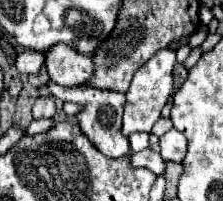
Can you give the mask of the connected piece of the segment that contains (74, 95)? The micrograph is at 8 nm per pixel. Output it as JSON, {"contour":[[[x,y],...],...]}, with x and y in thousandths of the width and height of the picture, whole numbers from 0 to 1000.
{"contour":[[[220,398],[211,408],[220,468],[274,498],[318,498],[318,507],[363,507],[381,537],[345,567],[363,657],[435,726],[435,746],[489,786],[543,786],[578,746],[578,697],[570,677],[543,667],[543,577],[552,577],[552,517],[561,517],[561,468],[534,458],[480,458],[480,448],[435,448],[435,438],[283,438],[256,428],[256,408]]]}

